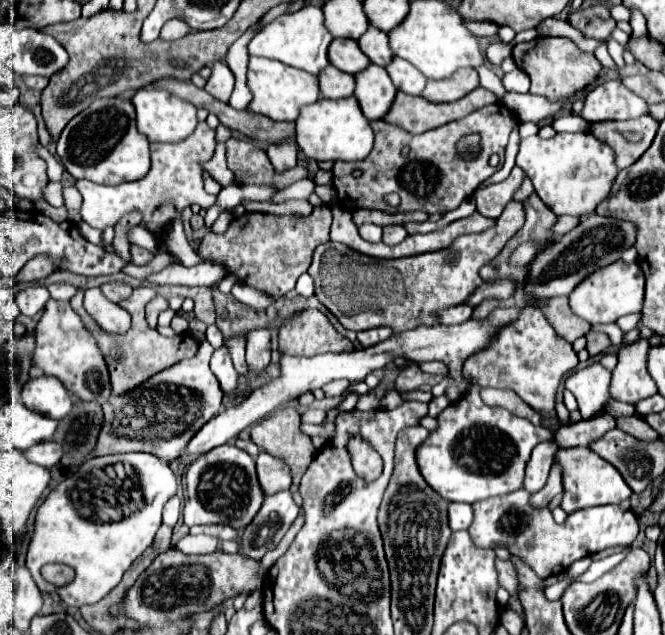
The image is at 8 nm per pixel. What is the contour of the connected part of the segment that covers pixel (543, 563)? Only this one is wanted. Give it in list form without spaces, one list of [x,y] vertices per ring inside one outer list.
[[[521,488],[501,498],[497,496],[477,502],[473,506],[475,520],[469,528],[469,534],[479,548],[495,548],[501,542],[501,546],[507,546],[511,554],[525,560],[525,564],[529,564],[539,578],[557,576],[567,570],[575,560],[581,560],[587,554],[595,554],[611,546],[631,546],[631,542],[639,534],[635,514],[631,510],[623,510],[619,504],[578,510],[569,514],[563,524],[555,524],[551,510],[547,506],[533,508],[529,498],[531,494]]]

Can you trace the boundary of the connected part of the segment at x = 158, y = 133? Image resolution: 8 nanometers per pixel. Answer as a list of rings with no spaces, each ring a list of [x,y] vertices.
[[[147,86],[141,88],[133,98],[131,98],[135,110],[137,110],[137,128],[141,134],[149,138],[149,142],[179,142],[191,136],[191,132],[197,128],[197,108],[189,100],[183,100],[163,88]]]

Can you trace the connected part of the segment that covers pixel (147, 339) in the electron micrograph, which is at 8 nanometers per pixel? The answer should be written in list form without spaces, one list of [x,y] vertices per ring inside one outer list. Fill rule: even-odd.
[[[137,286],[133,290],[133,294],[127,300],[121,300],[121,306],[131,314],[133,324],[131,324],[131,332],[125,332],[123,336],[111,336],[109,332],[101,330],[99,324],[83,310],[83,288],[77,288],[77,294],[71,300],[73,310],[81,316],[85,328],[93,334],[93,338],[97,340],[107,366],[109,366],[109,374],[111,374],[111,386],[113,392],[117,396],[123,396],[123,392],[131,392],[131,388],[143,384],[143,380],[149,380],[155,372],[161,372],[173,364],[177,364],[183,358],[191,358],[197,352],[197,342],[185,332],[185,334],[177,334],[175,338],[165,338],[161,336],[157,330],[151,330],[147,320],[145,320],[145,304],[149,300],[153,300],[157,296],[157,290],[151,286]]]

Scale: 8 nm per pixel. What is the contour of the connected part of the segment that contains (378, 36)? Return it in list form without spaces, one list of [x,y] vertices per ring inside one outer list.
[[[373,26],[359,38],[359,46],[369,56],[369,60],[377,66],[387,66],[393,60],[389,36]]]

